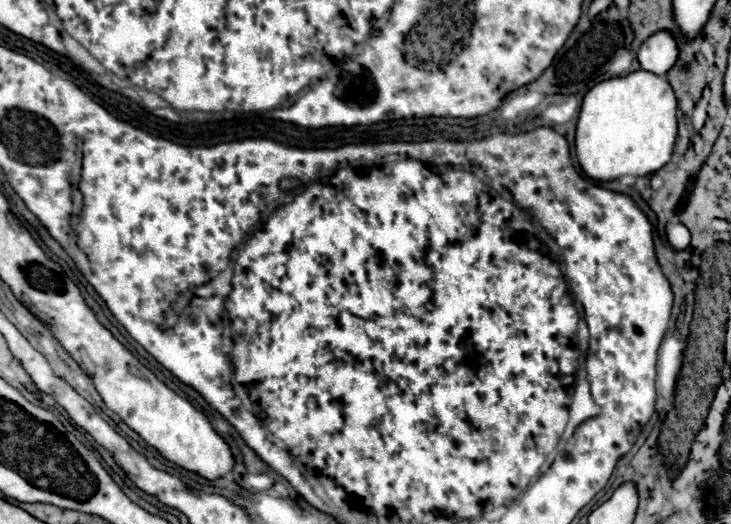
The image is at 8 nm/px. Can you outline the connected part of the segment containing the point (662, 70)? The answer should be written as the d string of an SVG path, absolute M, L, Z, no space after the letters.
M656 32L638 50L640 66L658 76L664 76L676 64L676 58L678 46L670 32Z

